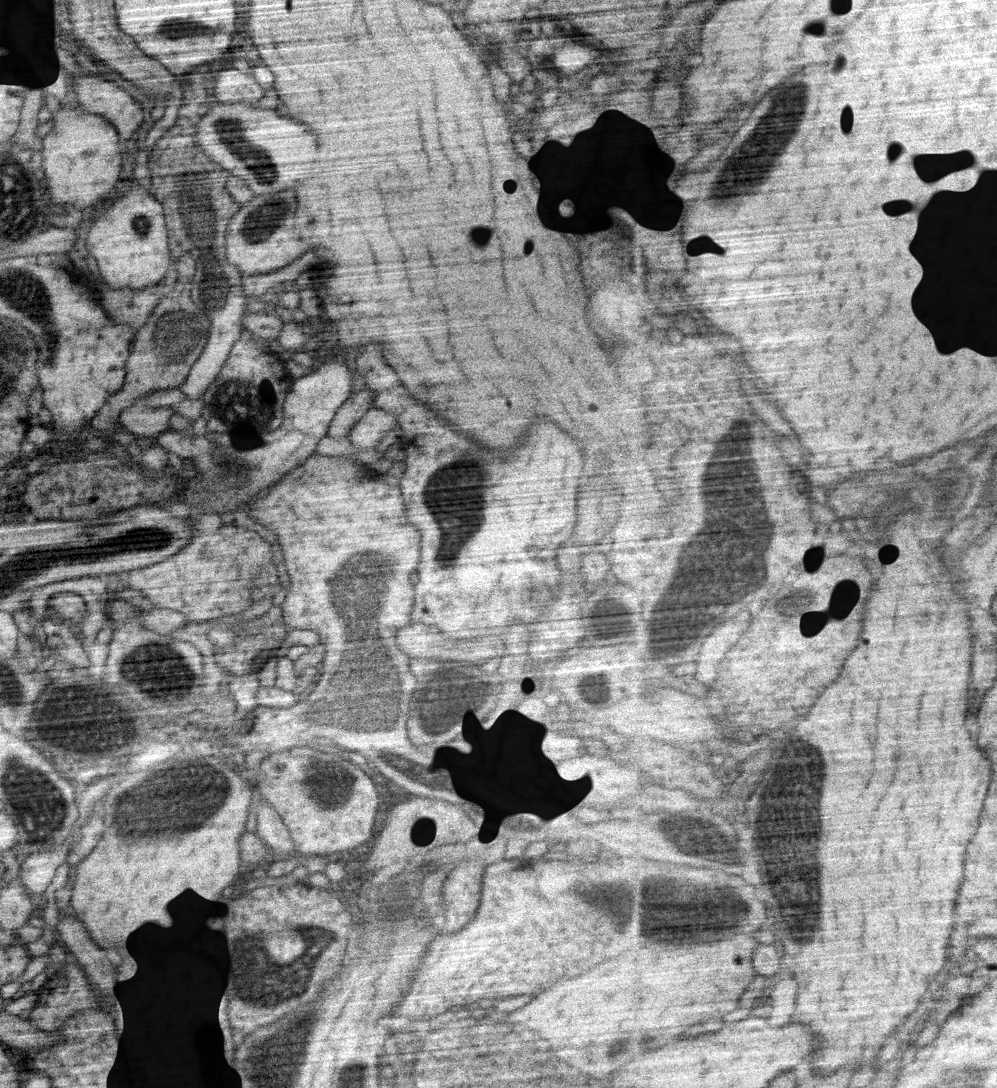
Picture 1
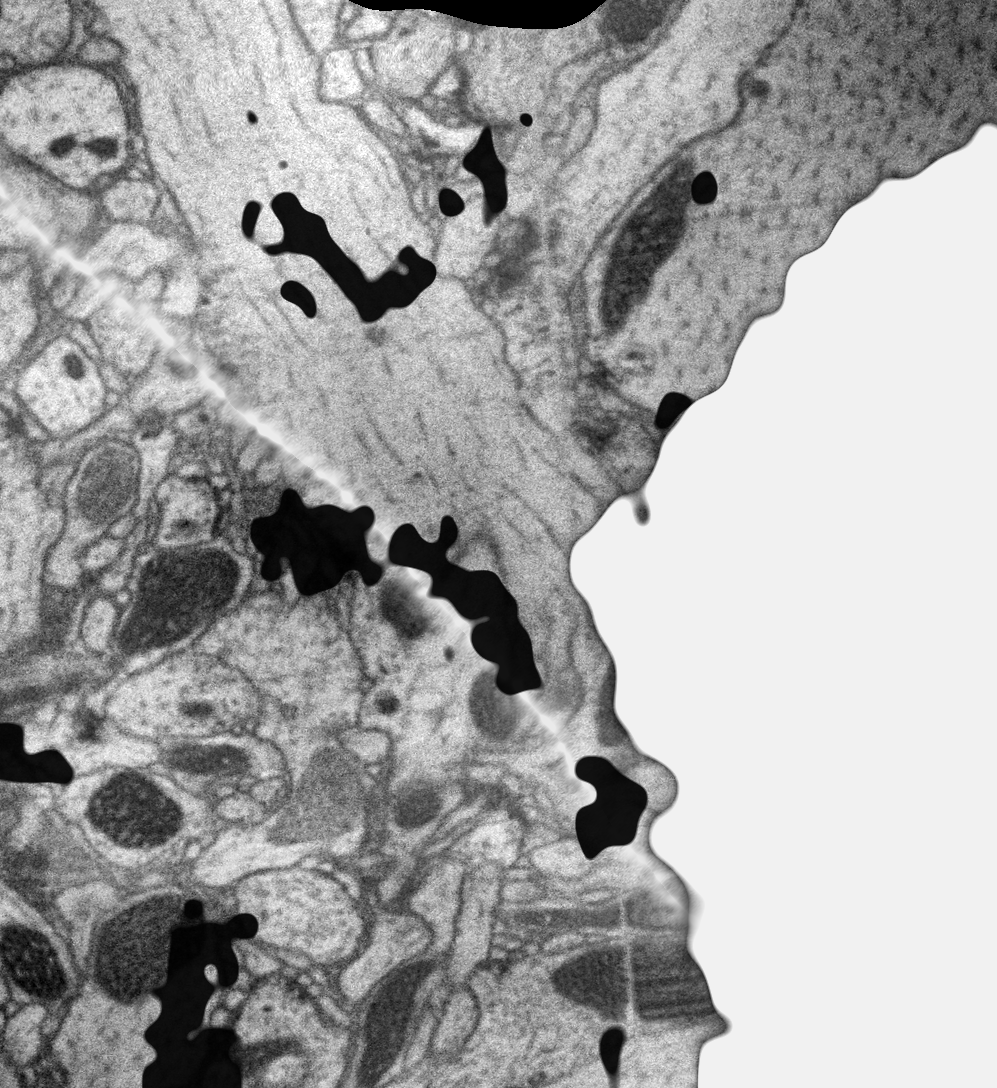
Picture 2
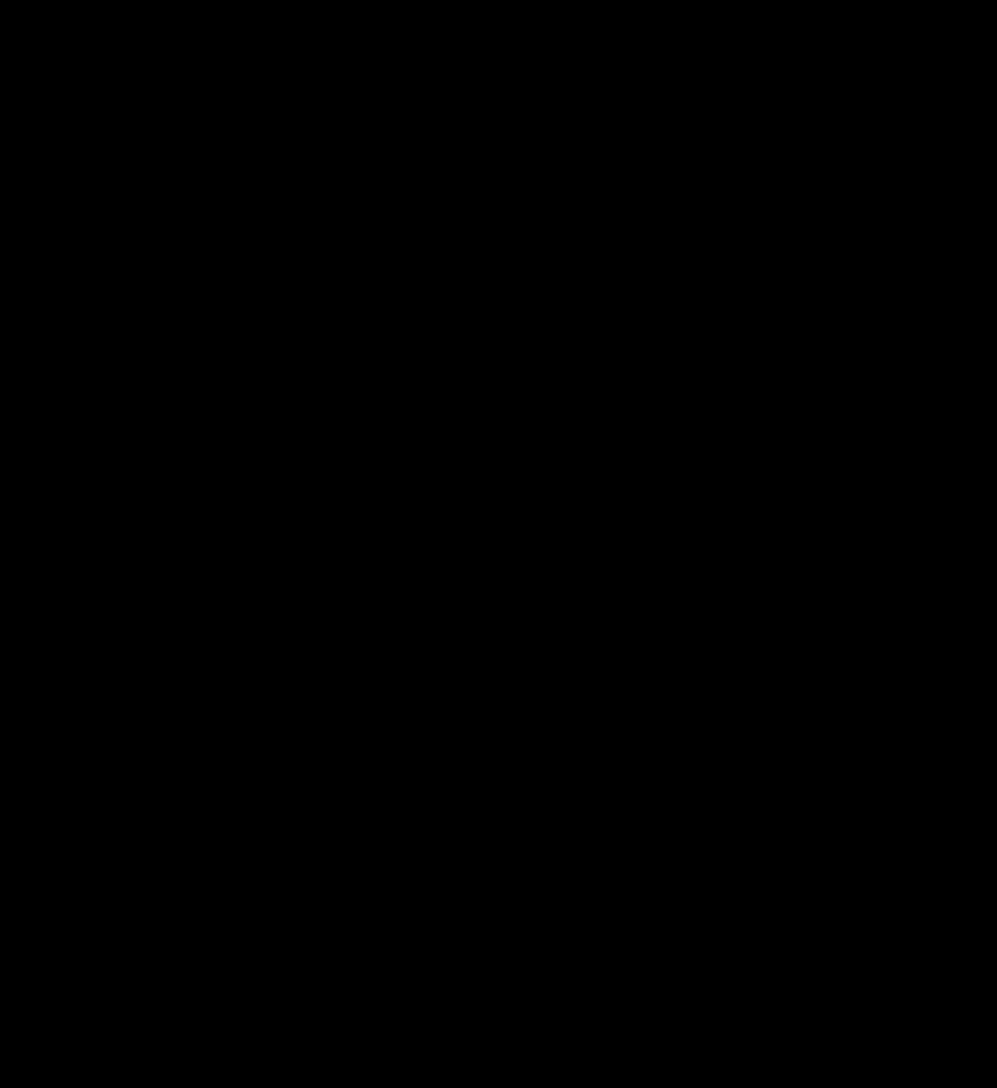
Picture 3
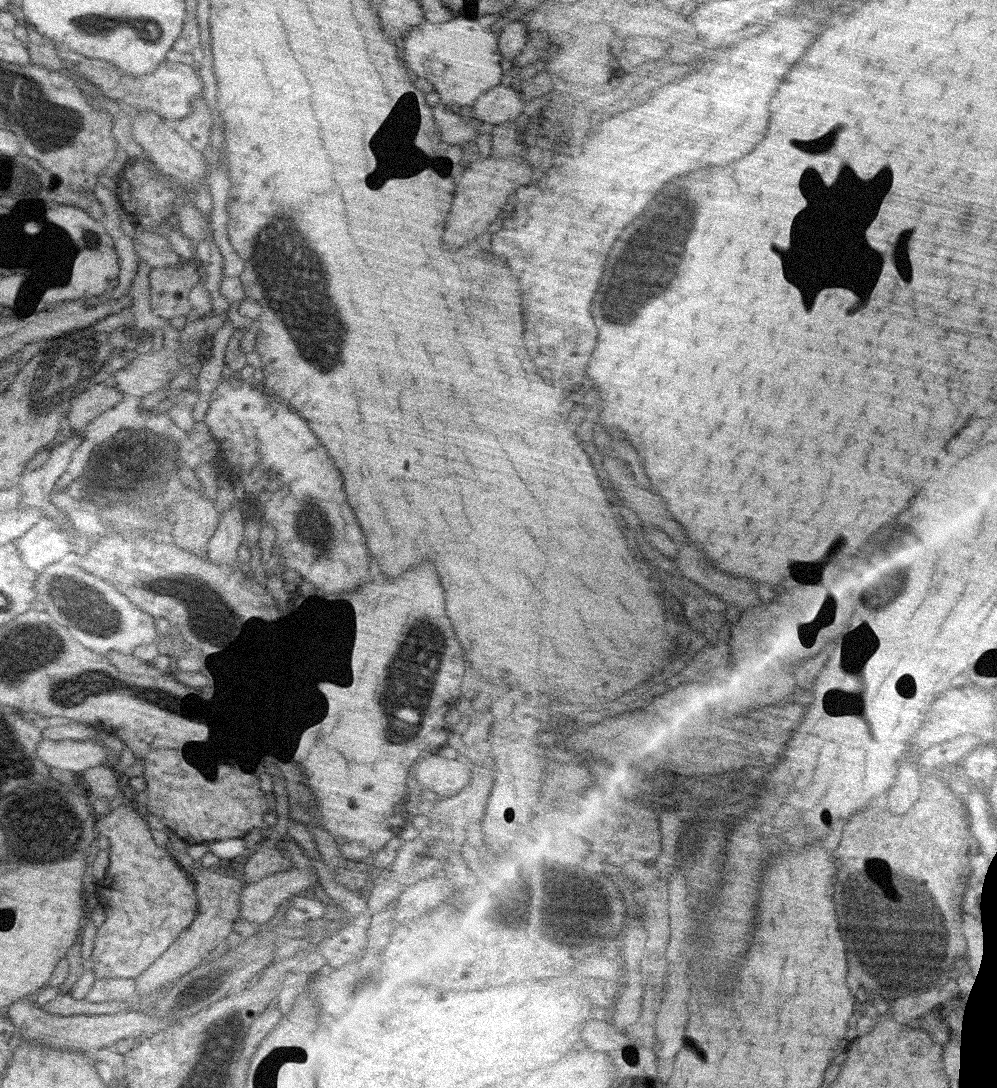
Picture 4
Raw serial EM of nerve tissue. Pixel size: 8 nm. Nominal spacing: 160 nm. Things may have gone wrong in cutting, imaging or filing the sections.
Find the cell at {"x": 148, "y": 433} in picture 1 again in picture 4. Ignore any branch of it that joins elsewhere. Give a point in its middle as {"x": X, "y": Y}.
{"x": 98, "y": 398}

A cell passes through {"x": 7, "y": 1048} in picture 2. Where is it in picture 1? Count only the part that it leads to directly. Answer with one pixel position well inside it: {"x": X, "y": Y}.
{"x": 37, "y": 870}

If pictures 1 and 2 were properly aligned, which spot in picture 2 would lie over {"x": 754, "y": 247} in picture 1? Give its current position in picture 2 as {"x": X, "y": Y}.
{"x": 668, "y": 304}

